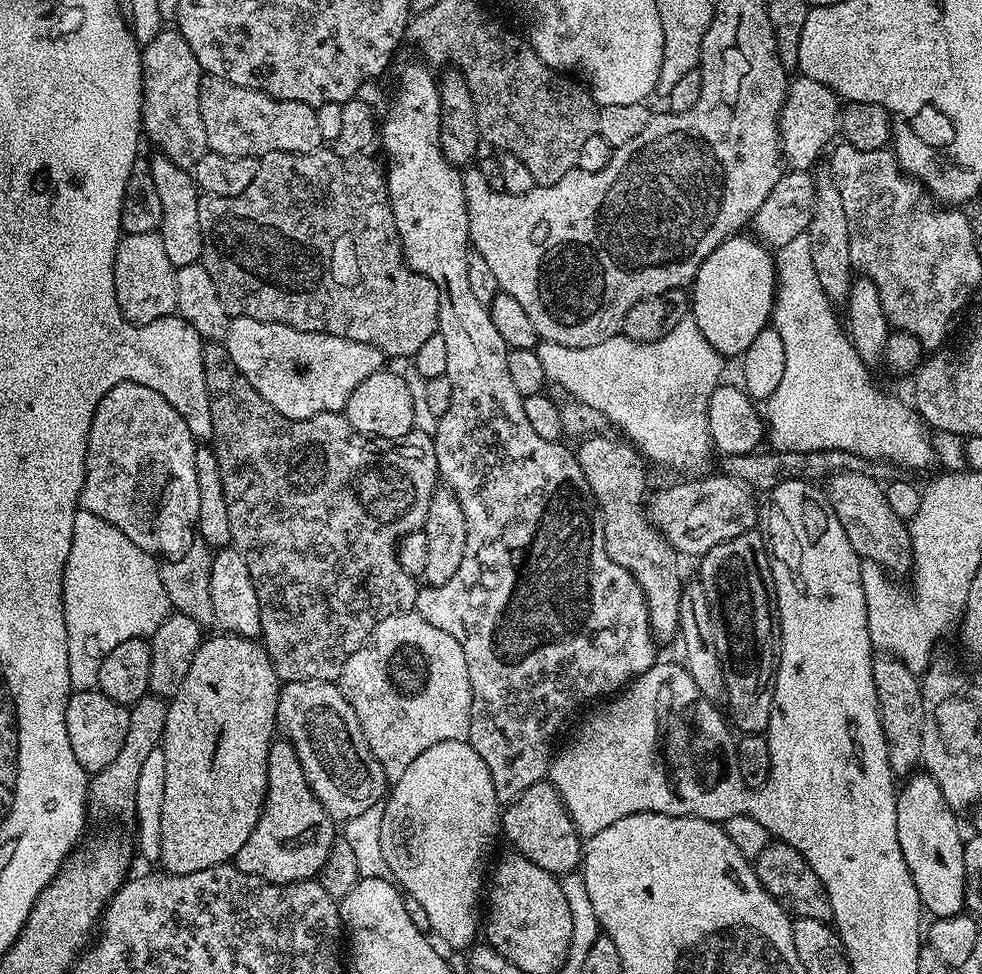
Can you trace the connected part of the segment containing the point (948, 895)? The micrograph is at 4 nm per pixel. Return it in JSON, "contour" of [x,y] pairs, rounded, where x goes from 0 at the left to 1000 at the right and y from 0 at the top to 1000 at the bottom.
{"contour":[[[930,795],[924,798],[922,809],[912,815],[912,835],[914,836],[914,869],[923,881],[927,901],[935,914],[935,922],[942,937],[950,936],[950,941],[976,940],[983,935],[984,889],[982,888],[983,859],[978,859],[978,846],[975,835],[970,834],[967,823],[959,815],[959,807],[944,795]]]}

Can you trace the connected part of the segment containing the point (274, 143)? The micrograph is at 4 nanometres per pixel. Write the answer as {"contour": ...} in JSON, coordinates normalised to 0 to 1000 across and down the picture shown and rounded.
{"contour":[[[209,77],[204,83],[202,109],[206,113],[206,129],[210,129],[213,153],[231,160],[260,160],[262,162],[276,156],[321,156],[327,151],[330,136],[326,132],[323,112],[317,107],[298,103],[280,103],[270,94],[255,92],[251,88],[238,88],[230,80]]]}

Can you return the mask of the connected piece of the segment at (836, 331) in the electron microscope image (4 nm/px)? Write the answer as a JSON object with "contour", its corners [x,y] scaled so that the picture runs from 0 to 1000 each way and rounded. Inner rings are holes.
{"contour":[[[822,240],[808,244],[800,248],[800,253],[789,256],[788,266],[790,269],[790,312],[786,315],[785,332],[788,334],[791,343],[796,347],[800,359],[800,380],[796,380],[796,392],[792,392],[792,400],[780,413],[780,452],[791,464],[828,464],[829,462],[862,462],[866,466],[874,466],[879,472],[885,474],[903,474],[909,478],[922,476],[925,480],[945,480],[953,472],[952,462],[949,460],[949,448],[944,435],[938,431],[924,414],[911,411],[908,407],[899,407],[892,399],[888,391],[885,375],[878,372],[878,368],[868,354],[865,342],[851,334],[849,313],[842,302],[837,298],[837,290],[833,290],[833,280],[829,277],[829,265],[825,261],[825,244]]]}

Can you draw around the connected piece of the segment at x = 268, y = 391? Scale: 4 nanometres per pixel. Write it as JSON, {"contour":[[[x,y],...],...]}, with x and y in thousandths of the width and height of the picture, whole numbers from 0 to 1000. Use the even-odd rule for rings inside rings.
{"contour":[[[237,324],[232,330],[232,338],[227,350],[238,376],[287,425],[296,431],[311,431],[320,425],[329,423],[349,424],[354,415],[356,405],[377,388],[377,384],[388,381],[392,377],[393,367],[381,355],[373,351],[360,351],[356,347],[344,347],[334,341],[313,341],[312,339],[299,339],[290,333],[279,331],[263,331],[263,326],[251,326],[249,324]]]}

